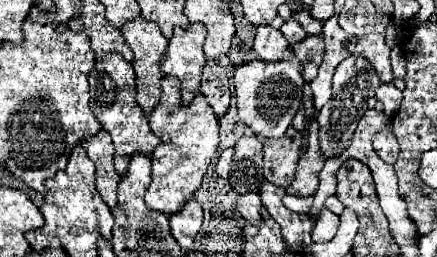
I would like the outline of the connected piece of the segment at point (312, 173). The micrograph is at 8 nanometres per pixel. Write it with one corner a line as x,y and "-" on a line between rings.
312,119
308,123
308,149
302,153
296,169
296,181
286,189
288,195
310,197
318,189
318,173
324,167
324,159
318,149
318,123

